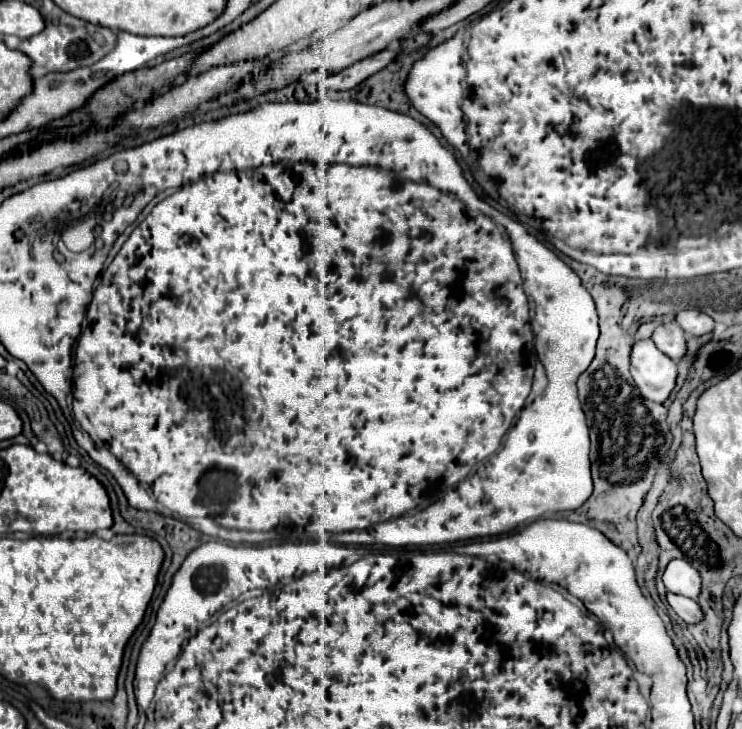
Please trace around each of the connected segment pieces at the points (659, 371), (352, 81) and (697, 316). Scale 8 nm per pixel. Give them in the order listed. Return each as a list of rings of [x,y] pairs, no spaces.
[[[650,339],[636,341],[630,349],[630,373],[644,399],[662,403],[676,385],[676,363]]]
[[[384,49],[376,55],[370,55],[350,67],[346,67],[344,71],[338,71],[334,75],[328,77],[328,83],[332,89],[352,89],[354,85],[362,83],[364,79],[368,79],[370,75],[382,71],[384,67],[388,67],[398,55],[398,49]]]
[[[686,309],[676,313],[676,323],[686,331],[690,337],[698,337],[710,333],[714,329],[714,319],[698,309]]]

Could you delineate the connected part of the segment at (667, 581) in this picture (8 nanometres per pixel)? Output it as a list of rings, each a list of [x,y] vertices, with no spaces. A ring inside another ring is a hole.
[[[672,559],[662,577],[664,585],[672,593],[696,599],[700,595],[700,575],[686,559]]]

